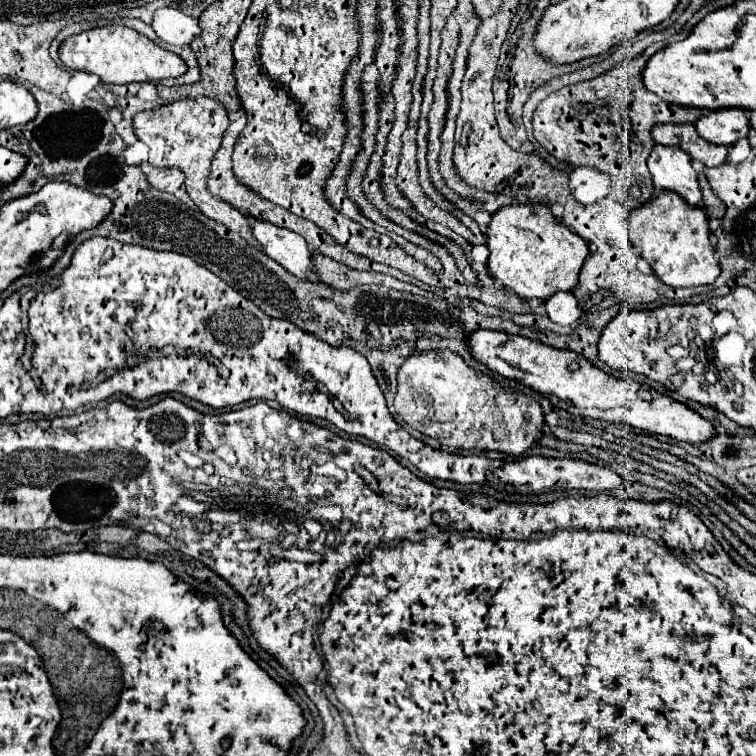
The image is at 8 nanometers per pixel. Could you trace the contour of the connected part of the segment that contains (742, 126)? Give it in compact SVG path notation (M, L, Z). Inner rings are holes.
M745 109L705 111L695 123L697 133L715 145L733 145L737 139L749 133L749 115Z

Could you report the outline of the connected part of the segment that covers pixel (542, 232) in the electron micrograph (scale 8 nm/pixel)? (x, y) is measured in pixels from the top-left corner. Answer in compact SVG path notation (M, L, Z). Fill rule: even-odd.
M545 203L501 207L487 227L489 273L521 299L547 301L557 291L573 291L589 253L587 241L561 225Z

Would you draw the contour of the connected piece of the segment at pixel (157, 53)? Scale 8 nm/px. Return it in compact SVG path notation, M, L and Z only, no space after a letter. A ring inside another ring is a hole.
M107 25L73 35L61 45L59 57L67 69L95 73L103 83L159 81L165 77L181 77L187 71L187 63L179 55L161 49L151 39L125 25Z

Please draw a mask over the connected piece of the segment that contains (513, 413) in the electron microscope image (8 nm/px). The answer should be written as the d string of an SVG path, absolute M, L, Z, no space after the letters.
M449 349L405 357L397 371L395 411L407 425L453 449L503 451L521 457L543 435L539 401L503 389L493 377L475 371Z

